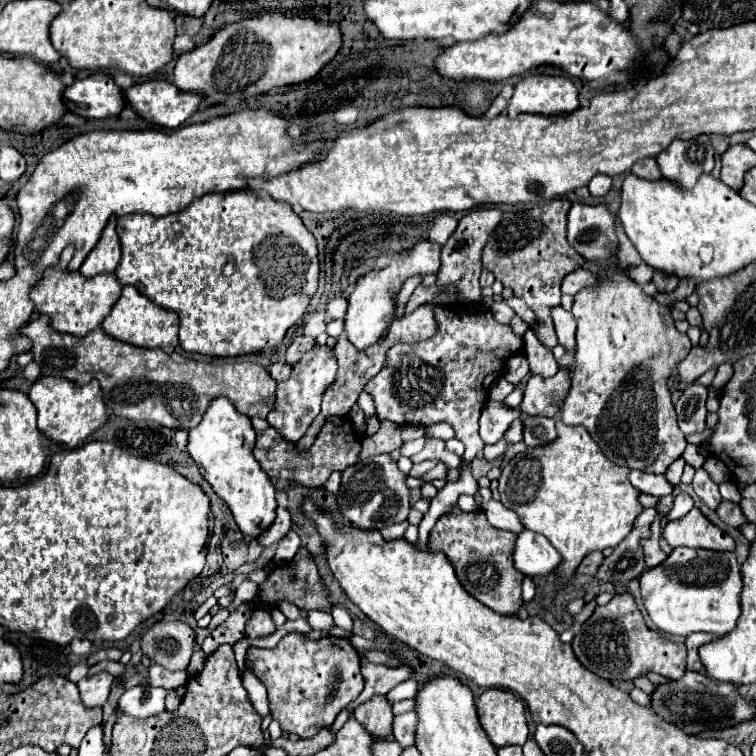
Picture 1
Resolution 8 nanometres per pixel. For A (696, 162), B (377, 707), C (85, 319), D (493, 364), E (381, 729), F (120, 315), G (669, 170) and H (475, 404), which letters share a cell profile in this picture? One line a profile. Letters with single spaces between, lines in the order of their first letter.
A G
B E
C
D H
F

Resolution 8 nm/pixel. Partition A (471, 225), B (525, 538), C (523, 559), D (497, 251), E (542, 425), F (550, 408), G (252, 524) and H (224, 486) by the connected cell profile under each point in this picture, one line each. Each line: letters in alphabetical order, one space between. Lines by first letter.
A
B C
D
E
F
G H

